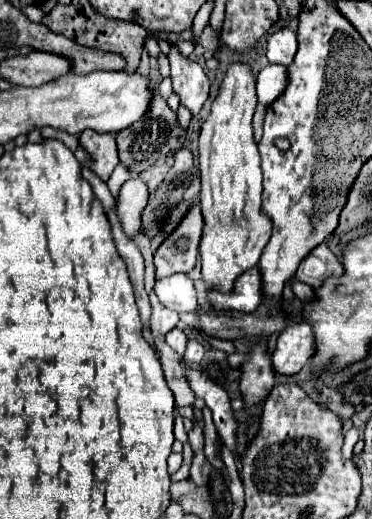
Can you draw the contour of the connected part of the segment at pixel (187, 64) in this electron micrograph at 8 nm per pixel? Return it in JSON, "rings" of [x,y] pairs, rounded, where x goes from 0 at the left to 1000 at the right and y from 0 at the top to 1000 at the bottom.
{"rings":[[[457,94],[457,129],[462,129],[462,171],[484,187],[484,202],[511,210],[516,222],[532,222],[548,195],[559,191],[559,148],[548,133],[478,102],[478,94]]]}

